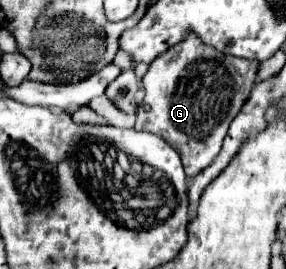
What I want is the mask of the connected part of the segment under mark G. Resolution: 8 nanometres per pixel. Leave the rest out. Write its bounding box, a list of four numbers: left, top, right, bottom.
[136,33,260,177]

